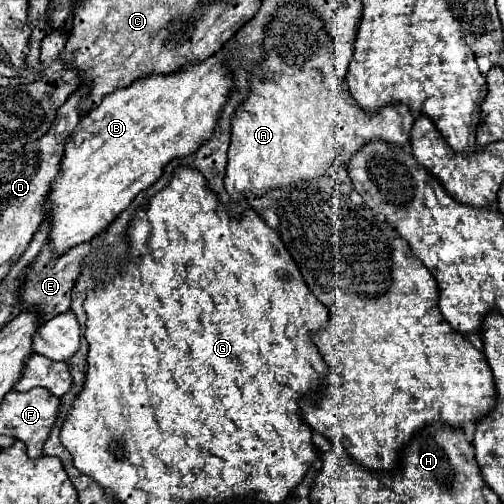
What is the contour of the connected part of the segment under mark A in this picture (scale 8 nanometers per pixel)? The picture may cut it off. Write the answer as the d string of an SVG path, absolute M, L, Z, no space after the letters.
M281 7L267 31L263 47L267 57L259 67L261 71L257 71L251 79L253 91L235 111L231 121L233 129L225 175L225 189L231 195L231 201L239 203L249 197L261 197L263 193L283 189L299 181L317 181L321 175L327 175L333 165L347 165L347 161L357 155L361 145L369 141L385 141L399 147L409 145L409 133L415 123L413 113L405 105L387 105L377 115L363 113L363 109L349 95L345 83L337 79L329 35L325 35L321 21L313 13L297 7Z

